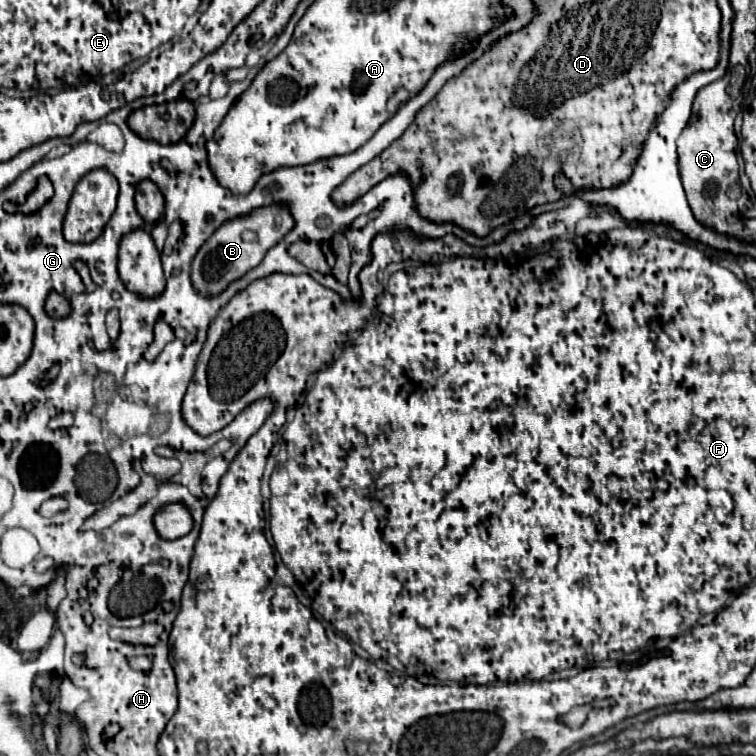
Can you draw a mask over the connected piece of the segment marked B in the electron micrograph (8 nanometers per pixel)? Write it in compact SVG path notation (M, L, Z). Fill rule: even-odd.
M271 205L261 207L245 217L237 217L233 221L225 221L199 249L191 265L191 281L197 293L205 297L217 297L223 293L233 281L241 279L247 271L257 267L265 253L293 227L293 217L285 207ZM251 231L253 235L247 235Z

